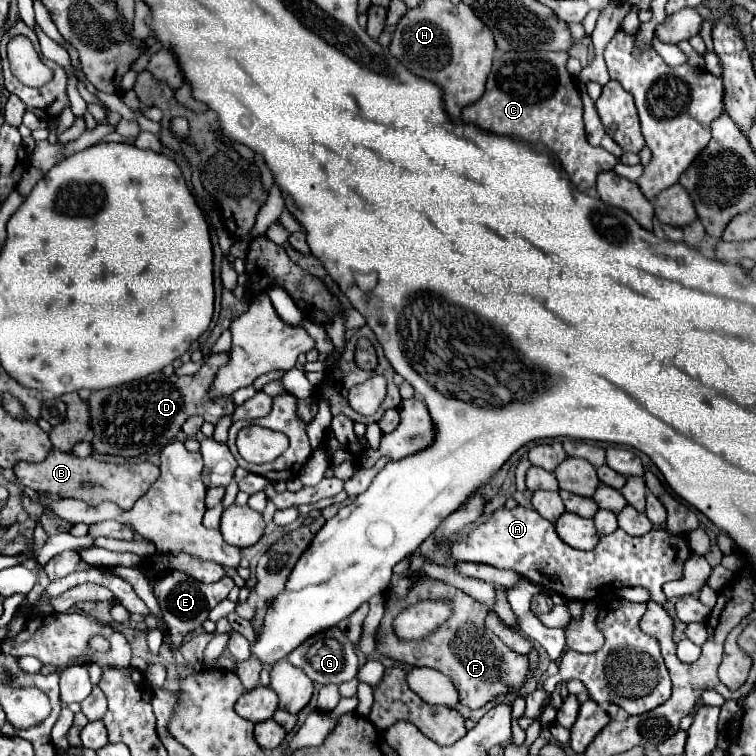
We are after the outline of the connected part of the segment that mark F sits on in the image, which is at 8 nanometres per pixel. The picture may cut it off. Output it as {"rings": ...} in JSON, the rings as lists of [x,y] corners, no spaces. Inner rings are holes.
{"rings":[[[437,580],[433,584],[419,584],[413,588],[413,592],[409,592],[409,596],[405,600],[389,604],[389,610],[385,610],[385,616],[381,620],[383,640],[377,644],[377,652],[393,658],[397,662],[403,662],[407,666],[427,666],[427,668],[435,668],[435,670],[443,672],[455,684],[461,704],[475,710],[511,690],[521,688],[521,684],[527,676],[527,668],[529,668],[529,660],[525,656],[515,654],[513,650],[503,646],[503,642],[497,636],[493,636],[489,630],[485,630],[485,624],[483,624],[485,616],[487,616],[485,606],[481,606],[477,600],[473,600],[471,596],[463,594],[461,590],[457,590],[453,586],[447,586]],[[441,598],[449,600],[453,606],[453,614],[443,626],[435,628],[429,636],[421,638],[419,642],[397,638],[393,620],[387,620],[389,614],[397,616],[397,612],[403,612],[405,608],[413,606],[415,602],[441,600]]]}

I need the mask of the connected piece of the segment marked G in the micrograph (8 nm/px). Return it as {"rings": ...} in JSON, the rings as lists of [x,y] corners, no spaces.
{"rings":[[[331,626],[327,630],[321,630],[313,636],[309,636],[303,644],[299,644],[287,660],[301,668],[313,682],[317,684],[341,684],[357,676],[359,660],[357,660],[357,648],[355,644],[345,636],[345,632],[339,630],[339,626]]]}

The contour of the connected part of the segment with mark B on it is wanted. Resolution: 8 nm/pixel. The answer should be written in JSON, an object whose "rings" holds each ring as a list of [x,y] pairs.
{"rings":[[[51,450],[43,462],[19,462],[13,468],[17,480],[35,490],[35,492],[47,492],[55,494],[59,498],[77,498],[87,502],[89,506],[99,506],[101,502],[109,500],[121,506],[123,510],[133,508],[137,498],[149,490],[153,480],[159,476],[159,468],[151,462],[137,462],[137,464],[113,464],[113,462],[101,462],[93,456],[79,458],[73,452],[61,452]]]}

